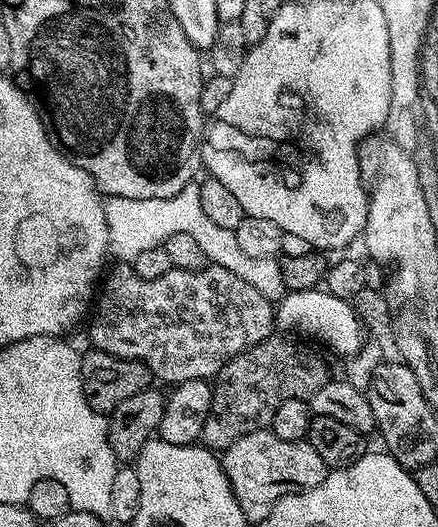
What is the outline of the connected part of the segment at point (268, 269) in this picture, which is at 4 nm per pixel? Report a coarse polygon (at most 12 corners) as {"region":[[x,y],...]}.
{"region":[[198,185],[172,198],[107,198],[110,253],[134,263],[193,236],[272,304],[289,292],[278,257],[249,256],[201,209]]}

